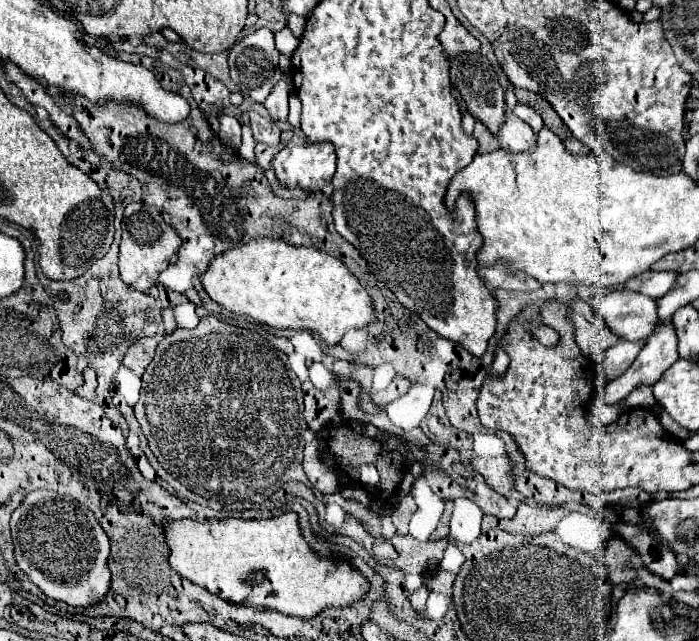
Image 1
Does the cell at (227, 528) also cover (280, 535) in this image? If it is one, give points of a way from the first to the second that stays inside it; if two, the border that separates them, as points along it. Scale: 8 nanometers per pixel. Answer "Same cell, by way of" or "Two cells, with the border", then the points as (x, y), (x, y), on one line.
Same cell, by way of (253, 530)

